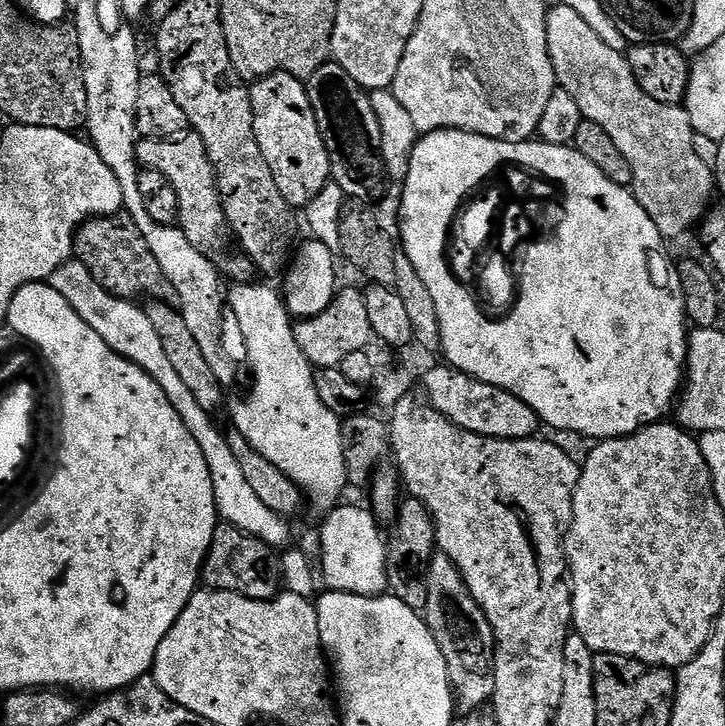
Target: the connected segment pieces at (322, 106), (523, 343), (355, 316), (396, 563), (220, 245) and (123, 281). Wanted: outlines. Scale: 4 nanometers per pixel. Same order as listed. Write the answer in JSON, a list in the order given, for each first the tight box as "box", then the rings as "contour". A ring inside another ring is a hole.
[{"box":[306,62,390,202],"contour":[[[334,62],[323,64],[306,82],[310,106],[314,110],[314,118],[318,122],[318,130],[322,134],[322,142],[326,142],[326,150],[330,154],[332,180],[342,186],[345,197],[356,202],[372,202],[384,196],[390,187],[386,162],[382,158],[382,130],[378,126],[378,114],[374,114],[372,97],[342,66]]]},{"box":[398,128,690,442],"contour":[[[443,128],[443,129],[442,129],[442,130],[438,130],[438,131],[437,131],[437,132],[425,132],[425,133],[423,133],[423,135],[421,135],[421,136],[420,136],[420,137],[419,137],[419,139],[417,139],[417,142],[416,142],[416,145],[415,145],[415,146],[414,146],[414,150],[413,150],[413,151],[412,151],[412,157],[411,157],[411,158],[410,158],[410,170],[409,170],[409,171],[408,171],[408,173],[407,173],[407,174],[406,174],[406,178],[405,178],[405,179],[404,179],[404,180],[403,180],[403,182],[402,182],[402,188],[404,188],[404,193],[402,193],[402,194],[401,194],[401,196],[400,196],[400,234],[399,234],[399,233],[398,233],[398,240],[399,240],[399,243],[400,243],[400,244],[401,244],[401,245],[402,245],[402,251],[403,251],[403,252],[405,252],[405,254],[407,254],[407,256],[408,256],[408,257],[409,257],[409,258],[410,258],[410,262],[414,262],[414,270],[418,270],[418,278],[422,278],[422,282],[430,282],[430,280],[428,280],[428,281],[426,281],[426,278],[423,278],[423,277],[424,277],[424,276],[426,276],[426,272],[424,272],[424,270],[422,270],[422,268],[424,268],[424,266],[426,266],[426,270],[430,270],[430,272],[432,272],[432,274],[436,274],[436,276],[438,276],[438,278],[446,278],[446,276],[452,276],[452,284],[456,284],[456,288],[452,288],[452,284],[450,284],[450,282],[448,282],[448,286],[438,286],[438,288],[434,288],[434,290],[430,290],[430,295],[431,295],[431,296],[433,296],[433,298],[434,298],[434,307],[436,307],[436,308],[437,308],[437,310],[438,310],[438,322],[439,322],[439,323],[440,323],[440,346],[441,346],[441,349],[442,349],[442,356],[443,356],[443,359],[444,359],[444,360],[445,360],[445,361],[447,361],[447,363],[448,363],[448,364],[449,364],[449,365],[451,365],[451,367],[454,367],[454,368],[457,368],[457,369],[458,369],[458,370],[462,370],[462,371],[463,371],[463,372],[465,372],[465,373],[466,373],[466,374],[470,374],[470,375],[471,375],[471,376],[473,376],[473,377],[474,377],[474,378],[478,378],[478,379],[479,379],[479,380],[481,380],[481,381],[482,381],[482,382],[490,382],[490,386],[498,386],[498,387],[499,387],[499,388],[501,388],[501,389],[502,389],[502,390],[506,390],[506,391],[507,391],[507,392],[509,392],[509,393],[510,393],[510,394],[514,394],[514,398],[522,398],[522,402],[526,402],[526,406],[530,406],[530,410],[534,410],[534,414],[538,414],[538,418],[539,418],[539,419],[540,419],[540,422],[541,422],[541,425],[544,425],[544,426],[547,426],[547,427],[548,427],[548,424],[549,424],[549,426],[550,426],[550,427],[552,427],[552,428],[557,428],[557,430],[558,430],[558,431],[560,431],[560,432],[573,432],[573,434],[574,434],[574,435],[576,435],[576,436],[589,436],[589,438],[590,438],[590,439],[589,439],[589,441],[592,441],[592,442],[599,442],[599,441],[601,441],[601,440],[616,440],[616,439],[618,439],[618,437],[620,437],[620,436],[629,436],[629,435],[630,435],[630,434],[634,434],[634,433],[635,433],[635,432],[637,432],[637,431],[638,431],[638,430],[639,430],[639,429],[640,429],[640,428],[647,428],[647,427],[648,427],[648,425],[649,425],[649,424],[659,424],[659,423],[661,423],[661,421],[663,421],[663,420],[664,420],[664,419],[665,419],[665,417],[667,417],[667,416],[664,416],[664,415],[666,415],[666,414],[667,414],[667,412],[668,412],[668,415],[669,415],[669,413],[671,413],[671,412],[672,412],[672,411],[673,411],[673,408],[674,408],[674,405],[675,405],[675,403],[676,403],[676,401],[677,401],[677,399],[678,399],[678,393],[679,393],[679,392],[680,392],[680,391],[681,391],[681,388],[682,388],[682,385],[683,385],[683,383],[684,383],[684,381],[685,381],[685,379],[686,379],[686,365],[687,365],[687,363],[688,363],[688,334],[689,334],[689,331],[690,331],[690,321],[689,321],[689,318],[688,318],[688,315],[687,315],[687,314],[686,314],[686,310],[685,310],[685,309],[684,309],[684,295],[683,295],[683,294],[682,294],[682,282],[681,282],[681,281],[680,281],[680,274],[679,274],[679,271],[678,271],[678,268],[677,268],[677,265],[676,265],[676,264],[675,264],[675,263],[674,263],[674,260],[673,260],[673,264],[672,264],[672,260],[671,260],[671,258],[670,258],[670,257],[668,257],[668,248],[667,248],[667,246],[666,246],[666,245],[664,245],[664,244],[667,244],[667,243],[666,243],[666,238],[665,238],[665,236],[664,236],[664,235],[662,235],[662,234],[661,234],[661,233],[660,233],[660,231],[659,231],[659,230],[658,230],[658,226],[654,226],[654,222],[653,222],[653,221],[652,221],[652,219],[651,219],[651,218],[650,218],[650,214],[646,214],[646,210],[642,210],[642,206],[641,206],[641,205],[640,205],[640,203],[638,203],[638,202],[637,202],[637,200],[636,200],[636,197],[635,197],[635,195],[633,195],[633,193],[632,193],[632,192],[631,192],[631,191],[629,191],[629,189],[628,189],[628,188],[627,188],[627,187],[625,187],[625,185],[622,185],[622,184],[615,184],[615,183],[614,183],[614,182],[610,182],[610,178],[606,178],[606,174],[602,174],[602,170],[598,170],[598,166],[594,166],[594,162],[589,162],[589,160],[588,160],[588,159],[586,159],[586,157],[585,157],[585,156],[583,156],[583,155],[582,155],[582,153],[580,153],[580,151],[579,151],[579,150],[578,150],[578,149],[576,149],[576,147],[575,147],[575,146],[569,146],[569,145],[566,145],[566,144],[563,144],[563,145],[562,145],[562,146],[558,146],[558,150],[556,150],[556,158],[550,158],[550,160],[548,160],[548,162],[544,162],[544,164],[542,164],[542,168],[548,168],[548,172],[540,172],[540,168],[532,168],[532,164],[520,164],[520,160],[500,160],[500,164],[496,164],[496,168],[491,168],[491,170],[489,170],[489,172],[484,172],[484,176],[480,176],[480,180],[476,180],[476,184],[472,184],[472,188],[468,188],[468,192],[464,192],[464,196],[460,196],[460,200],[456,200],[456,208],[452,208],[452,216],[448,216],[448,220],[452,220],[452,218],[454,218],[454,216],[456,216],[456,214],[458,214],[458,216],[460,216],[460,218],[462,218],[462,224],[464,224],[464,234],[466,234],[466,236],[464,236],[464,240],[466,240],[466,242],[468,242],[468,244],[462,244],[462,248],[458,248],[458,250],[456,250],[456,260],[454,260],[454,264],[452,264],[452,270],[450,270],[450,274],[448,274],[448,272],[447,272],[447,270],[446,270],[446,269],[445,269],[445,268],[444,268],[444,260],[440,260],[440,248],[444,248],[444,228],[448,228],[448,222],[446,222],[446,220],[444,220],[444,218],[442,218],[442,216],[440,216],[440,214],[438,214],[438,218],[436,218],[436,222],[426,222],[426,194],[428,194],[428,186],[430,186],[430,174],[432,174],[432,164],[434,164],[434,160],[436,160],[436,158],[438,158],[438,156],[442,156],[442,154],[446,154],[446,152],[456,152],[456,130],[454,130],[454,129],[453,129],[453,128]],[[484,232],[556,232],[556,233],[554,233],[554,234],[553,234],[553,236],[548,236],[548,237],[546,237],[546,238],[545,238],[545,240],[540,240],[540,241],[538,241],[538,242],[537,242],[537,244],[532,244],[532,245],[530,245],[530,246],[529,246],[529,248],[528,248],[528,252],[516,252],[516,253],[512,253],[512,252],[503,252],[503,250],[502,250],[502,249],[500,249],[500,248],[499,248],[499,246],[498,246],[498,245],[496,245],[496,244],[495,244],[495,242],[494,242],[494,241],[492,241],[492,240],[487,240],[487,238],[486,238],[486,237],[484,237]],[[522,302],[523,302],[523,303],[524,303],[524,312],[516,312],[516,308],[520,308],[520,304],[521,304],[521,303],[522,303]],[[484,324],[508,324],[508,328],[484,328]]]},{"box":[292,287,374,369],"contour":[[[341,287],[337,291],[336,297],[330,302],[330,306],[326,306],[326,310],[322,314],[301,319],[293,327],[292,333],[296,339],[296,345],[300,347],[302,354],[306,354],[313,369],[339,368],[350,354],[365,351],[369,347],[367,344],[373,343],[374,340],[370,326],[370,310],[363,291],[359,287],[357,289]]]},{"box":[387,499,437,610],"contour":[[[405,499],[399,505],[399,512],[394,519],[392,536],[387,541],[388,566],[391,579],[388,581],[387,591],[396,596],[406,606],[422,610],[428,601],[428,581],[421,578],[427,573],[428,564],[437,555],[436,524],[432,520],[432,513],[420,500]],[[420,576],[420,580],[418,579]]]},{"box":[136,130,254,284],"contour":[[[189,130],[182,136],[175,136],[173,140],[141,139],[136,146],[136,158],[141,165],[158,170],[170,178],[170,186],[174,186],[178,194],[178,226],[186,238],[190,238],[190,246],[194,246],[194,250],[203,256],[215,258],[216,267],[229,281],[237,284],[253,283],[254,269],[247,256],[220,256],[224,252],[224,239],[230,236],[230,225],[224,216],[224,199],[220,197],[220,188],[216,185],[216,171],[200,135]]]},{"box":[75,214,176,302],"contour":[[[127,214],[115,216],[93,216],[76,229],[75,259],[80,261],[90,274],[110,294],[119,300],[139,301],[143,298],[155,298],[165,302],[176,300],[176,291],[162,274],[162,266],[158,266],[158,258],[154,258],[150,246],[146,246],[146,238],[142,238],[142,230]]]}]

